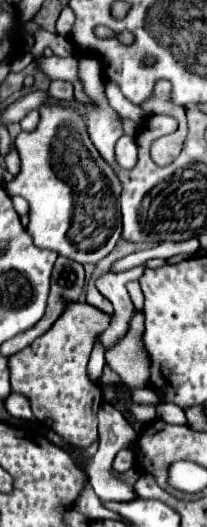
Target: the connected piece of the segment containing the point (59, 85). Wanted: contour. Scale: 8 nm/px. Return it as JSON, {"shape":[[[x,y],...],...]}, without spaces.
{"shape":[[[51,81],[49,87],[49,95],[55,99],[63,99],[63,101],[71,101],[73,99],[73,85],[67,81]]]}

